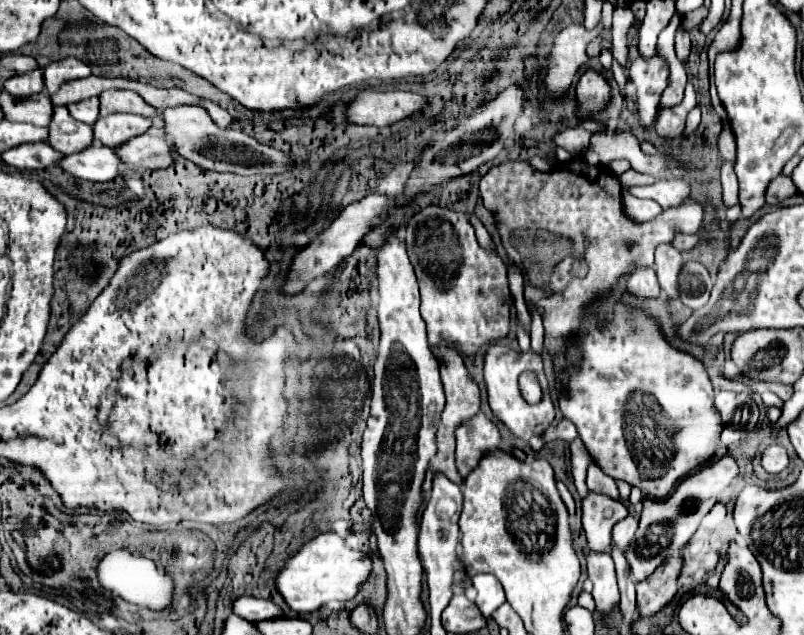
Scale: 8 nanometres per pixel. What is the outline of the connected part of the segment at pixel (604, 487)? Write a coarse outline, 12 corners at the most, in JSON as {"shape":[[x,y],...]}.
{"shape":[[598,465],[588,467],[586,483],[592,491],[602,491],[618,499],[614,479]]}

